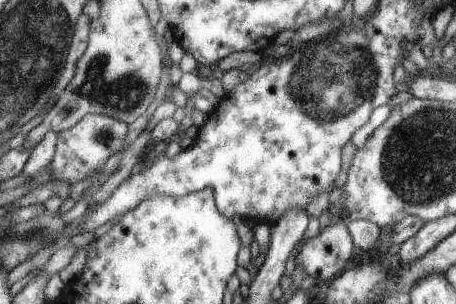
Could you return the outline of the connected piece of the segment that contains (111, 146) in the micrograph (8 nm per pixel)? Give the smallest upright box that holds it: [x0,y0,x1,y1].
[44,113,126,184]

